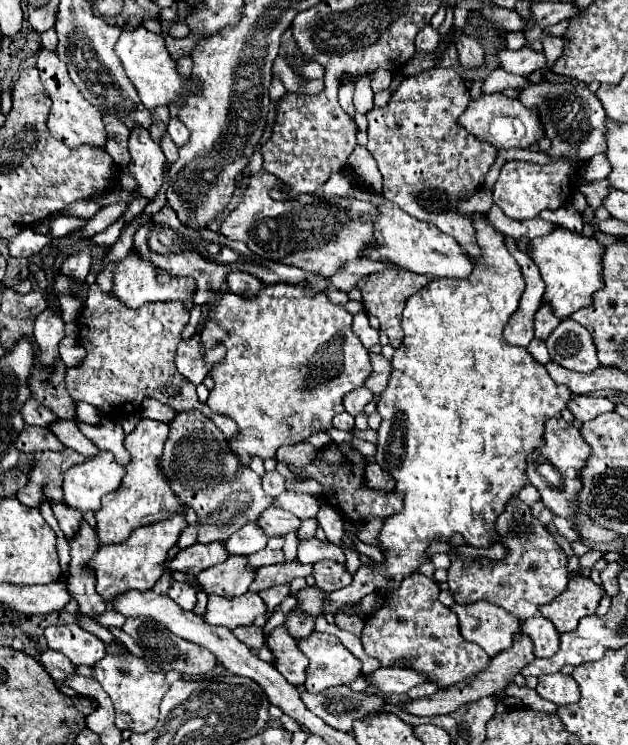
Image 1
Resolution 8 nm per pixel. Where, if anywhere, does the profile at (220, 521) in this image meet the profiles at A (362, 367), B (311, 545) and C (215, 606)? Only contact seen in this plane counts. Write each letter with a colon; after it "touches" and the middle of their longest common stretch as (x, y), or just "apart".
A: touches (235, 455)
B: apart
C: apart

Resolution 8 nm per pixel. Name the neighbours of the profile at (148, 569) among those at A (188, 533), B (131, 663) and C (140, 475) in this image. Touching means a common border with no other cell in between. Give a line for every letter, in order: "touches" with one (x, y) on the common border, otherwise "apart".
A: touches (180, 533)
B: apart
C: touches (146, 525)

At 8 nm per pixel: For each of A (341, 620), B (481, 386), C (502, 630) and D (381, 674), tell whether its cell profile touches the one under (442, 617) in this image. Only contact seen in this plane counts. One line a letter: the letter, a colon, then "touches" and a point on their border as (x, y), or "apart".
A: touches (361, 627)
B: touches (400, 581)
C: touches (464, 637)
D: touches (405, 669)

